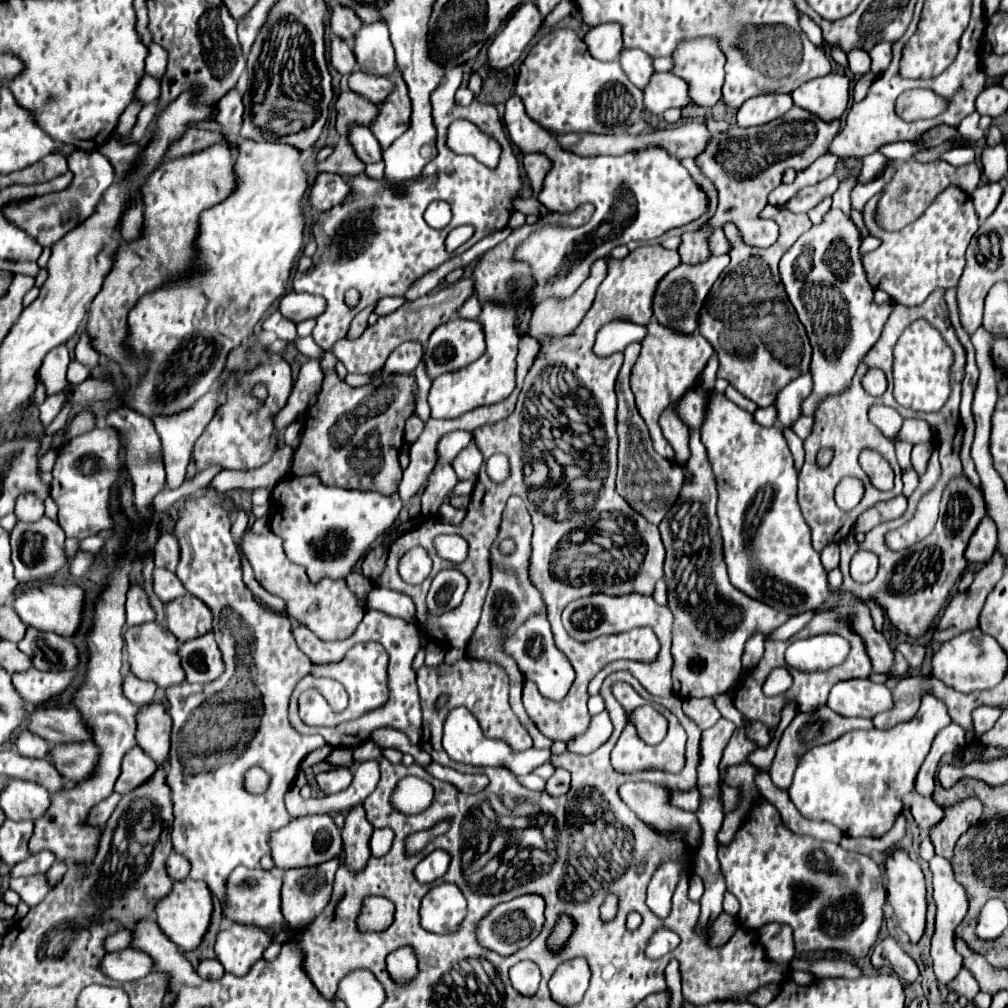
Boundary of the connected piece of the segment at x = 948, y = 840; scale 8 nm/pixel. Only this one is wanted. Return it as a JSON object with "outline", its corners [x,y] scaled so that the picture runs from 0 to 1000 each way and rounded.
{"outline":[[[958,793],[948,797],[946,801],[937,803],[938,809],[935,816],[925,822],[925,836],[929,840],[929,848],[937,852],[944,852],[946,838],[974,809],[974,797],[970,793]]]}

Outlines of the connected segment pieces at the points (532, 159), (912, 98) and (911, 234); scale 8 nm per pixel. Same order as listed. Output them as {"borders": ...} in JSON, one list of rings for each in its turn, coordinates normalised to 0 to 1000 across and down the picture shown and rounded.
{"borders":[[[[522,152],[520,154],[520,168],[522,168],[526,184],[530,188],[530,195],[534,195],[534,191],[538,188],[538,180],[540,180],[542,172],[546,170],[546,166],[548,166],[548,162],[540,152]]],[[[903,88],[895,92],[889,100],[889,112],[899,120],[925,118],[938,110],[940,98],[929,94],[923,88]]],[[[940,186],[935,189],[925,203],[917,209],[913,217],[893,229],[873,229],[869,223],[869,199],[871,193],[865,195],[857,205],[857,219],[863,227],[863,233],[873,235],[875,243],[859,251],[855,255],[859,273],[869,287],[879,289],[889,301],[909,303],[915,301],[927,287],[937,285],[942,287],[950,281],[956,261],[958,261],[958,245],[970,229],[970,211],[966,207],[964,197],[950,186]]]]}

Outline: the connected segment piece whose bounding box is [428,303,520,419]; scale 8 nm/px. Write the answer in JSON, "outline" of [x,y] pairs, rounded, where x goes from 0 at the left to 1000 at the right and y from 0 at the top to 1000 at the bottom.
{"outline":[[[480,301],[474,318],[478,320],[482,332],[482,350],[470,360],[458,364],[456,368],[446,368],[429,378],[425,388],[425,402],[429,406],[429,414],[433,416],[452,416],[458,410],[464,410],[478,402],[488,402],[502,396],[510,386],[510,368],[512,368],[512,352],[514,352],[514,330],[510,326],[510,305]]]}

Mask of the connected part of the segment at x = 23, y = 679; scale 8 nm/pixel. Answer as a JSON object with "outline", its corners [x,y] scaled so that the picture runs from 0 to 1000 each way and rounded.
{"outline":[[[36,662],[12,670],[12,680],[14,684],[22,689],[24,695],[32,699],[42,699],[50,691],[60,689],[65,686],[75,672],[75,666],[38,666]]]}

